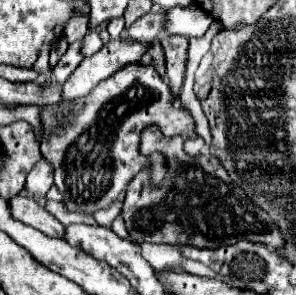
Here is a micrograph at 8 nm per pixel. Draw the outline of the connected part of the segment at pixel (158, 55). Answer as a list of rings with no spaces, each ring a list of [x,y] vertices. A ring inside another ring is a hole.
[[[158,40],[150,44],[148,52],[140,58],[140,62],[142,62],[142,64],[152,64],[152,66],[158,68],[158,72],[164,76],[164,72],[162,72],[162,70],[164,70],[164,50],[162,50],[162,46],[160,46]]]

